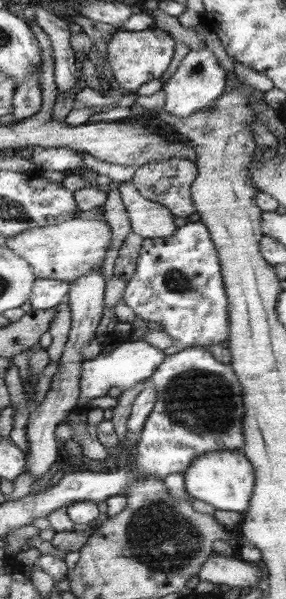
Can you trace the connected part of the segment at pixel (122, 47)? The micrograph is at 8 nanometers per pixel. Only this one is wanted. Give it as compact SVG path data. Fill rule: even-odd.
M156 27L139 31L117 30L109 40L107 60L120 88L136 93L144 83L153 79L161 80L174 59L176 42L177 40L170 33Z

